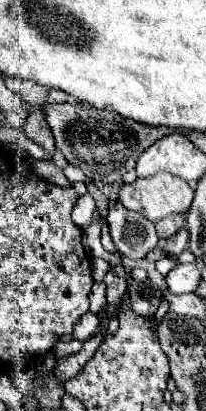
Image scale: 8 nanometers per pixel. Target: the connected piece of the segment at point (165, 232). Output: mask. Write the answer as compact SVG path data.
M165 217L165 221L157 221L155 223L155 229L157 229L157 235L159 239L169 239L173 237L181 227L185 225L185 217Z

